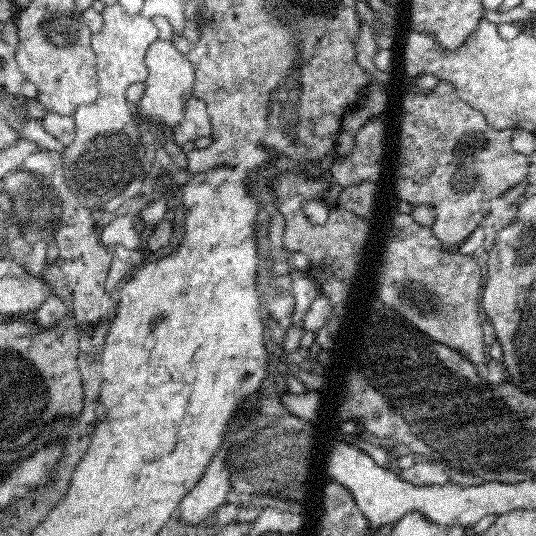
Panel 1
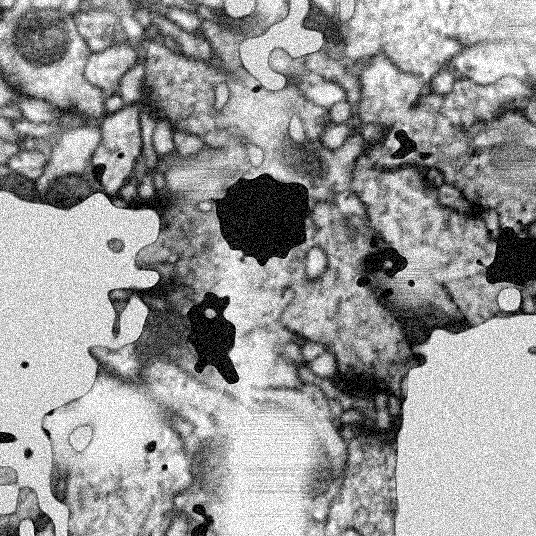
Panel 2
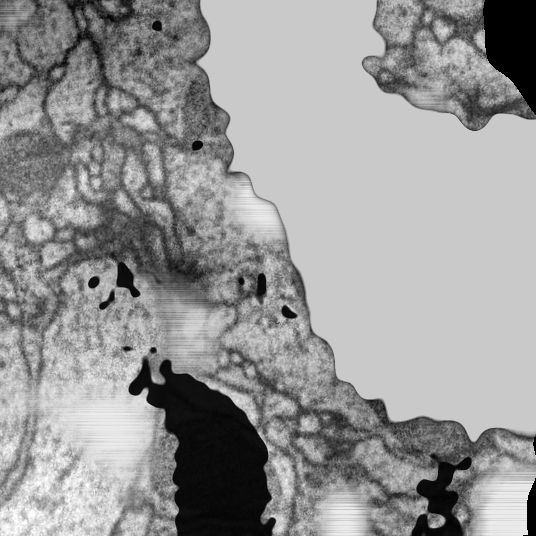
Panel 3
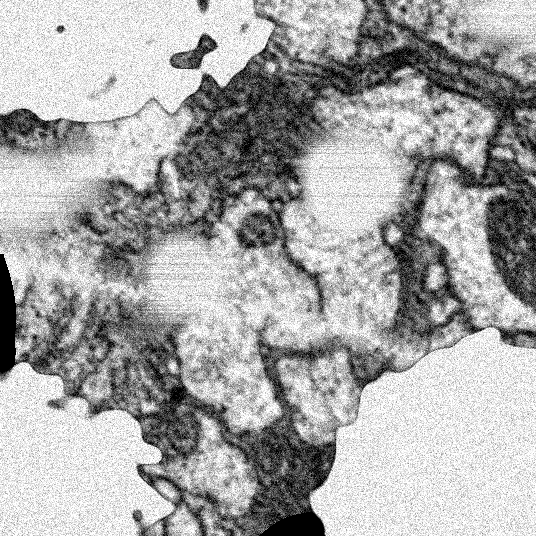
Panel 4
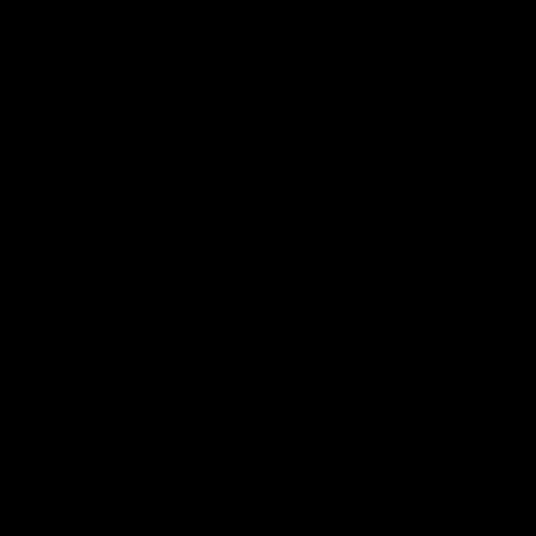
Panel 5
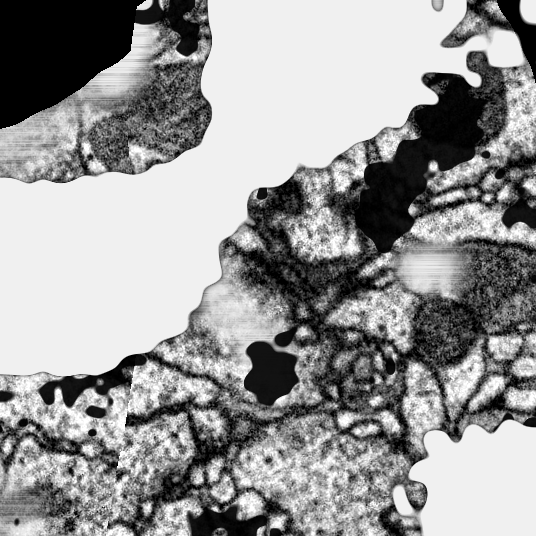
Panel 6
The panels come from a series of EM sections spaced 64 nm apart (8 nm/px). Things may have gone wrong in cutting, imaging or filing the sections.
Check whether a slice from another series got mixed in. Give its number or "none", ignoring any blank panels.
4

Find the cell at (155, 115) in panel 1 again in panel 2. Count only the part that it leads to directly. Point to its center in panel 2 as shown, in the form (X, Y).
(121, 142)

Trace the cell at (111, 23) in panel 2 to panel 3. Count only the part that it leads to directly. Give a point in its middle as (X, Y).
(25, 7)

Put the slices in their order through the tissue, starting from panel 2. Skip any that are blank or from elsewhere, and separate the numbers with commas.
2, 6, 3, 1

